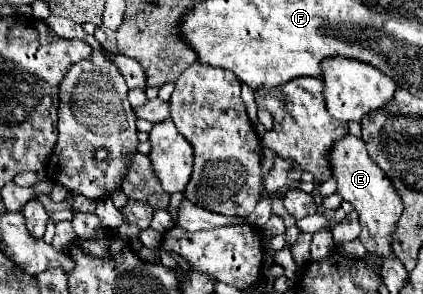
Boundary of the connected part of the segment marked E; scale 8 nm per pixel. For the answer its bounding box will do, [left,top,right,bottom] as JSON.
[331,136,403,258]

